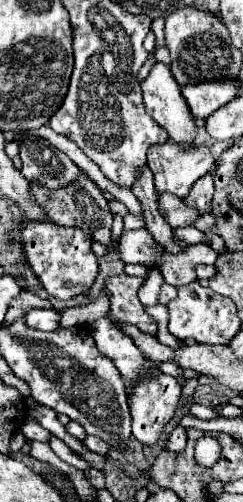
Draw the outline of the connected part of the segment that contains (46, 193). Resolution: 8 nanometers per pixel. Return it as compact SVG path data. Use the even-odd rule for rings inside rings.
M80 170L80 176L66 184L60 190L48 190L44 184L32 184L32 196L36 198L36 202L40 206L44 206L44 212L48 214L48 220L54 222L56 226L78 226L82 228L86 234L90 234L96 242L110 246L112 244L112 212L108 208L108 202L102 194L102 190L98 188L98 184L84 172Z

